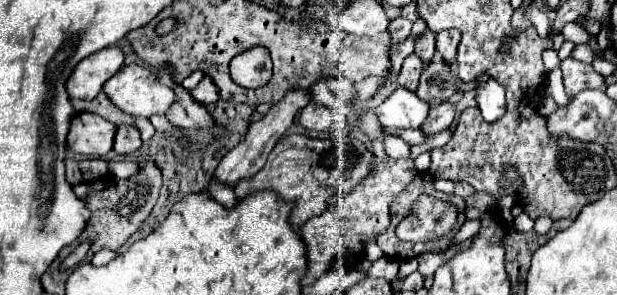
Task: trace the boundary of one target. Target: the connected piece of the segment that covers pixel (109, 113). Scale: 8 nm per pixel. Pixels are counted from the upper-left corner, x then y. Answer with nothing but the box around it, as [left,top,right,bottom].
[71,91,133,125]

